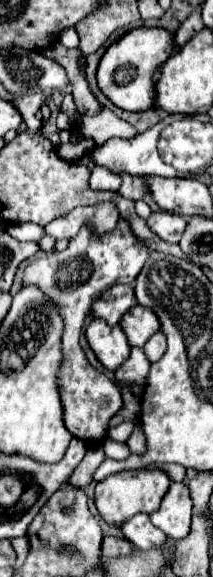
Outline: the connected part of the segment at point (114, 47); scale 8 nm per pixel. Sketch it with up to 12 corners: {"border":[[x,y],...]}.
{"border":[[134,28],[110,44],[100,90],[122,110],[156,102],[152,82],[176,50],[164,28]]}

